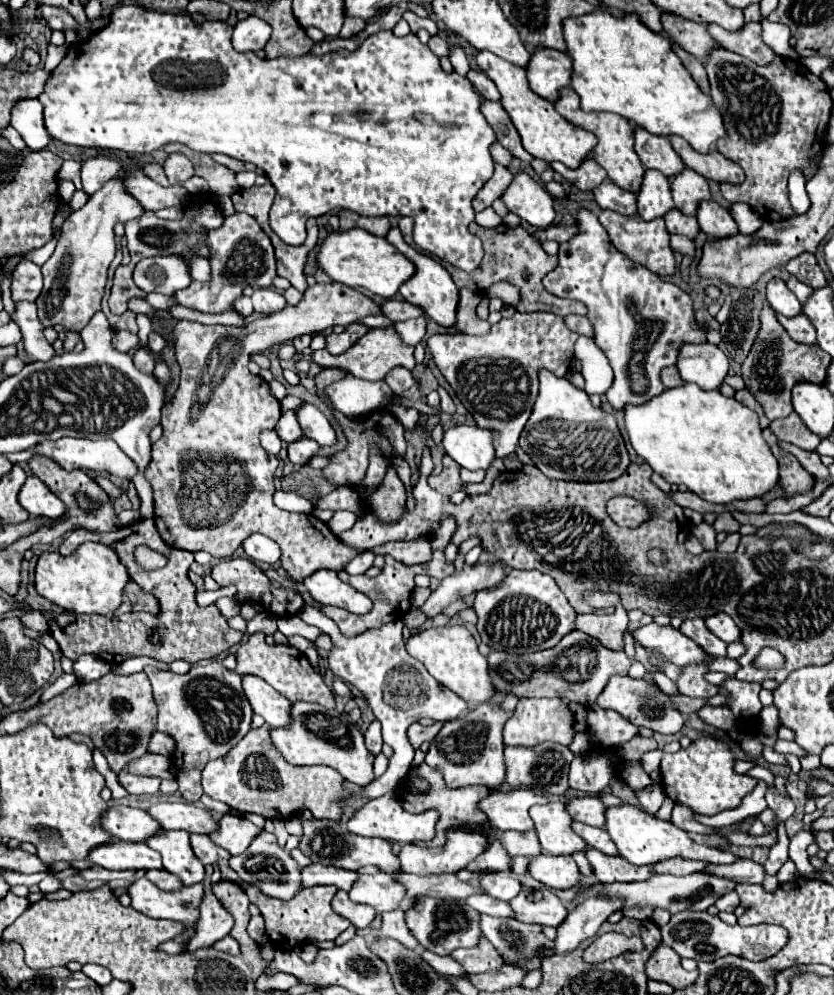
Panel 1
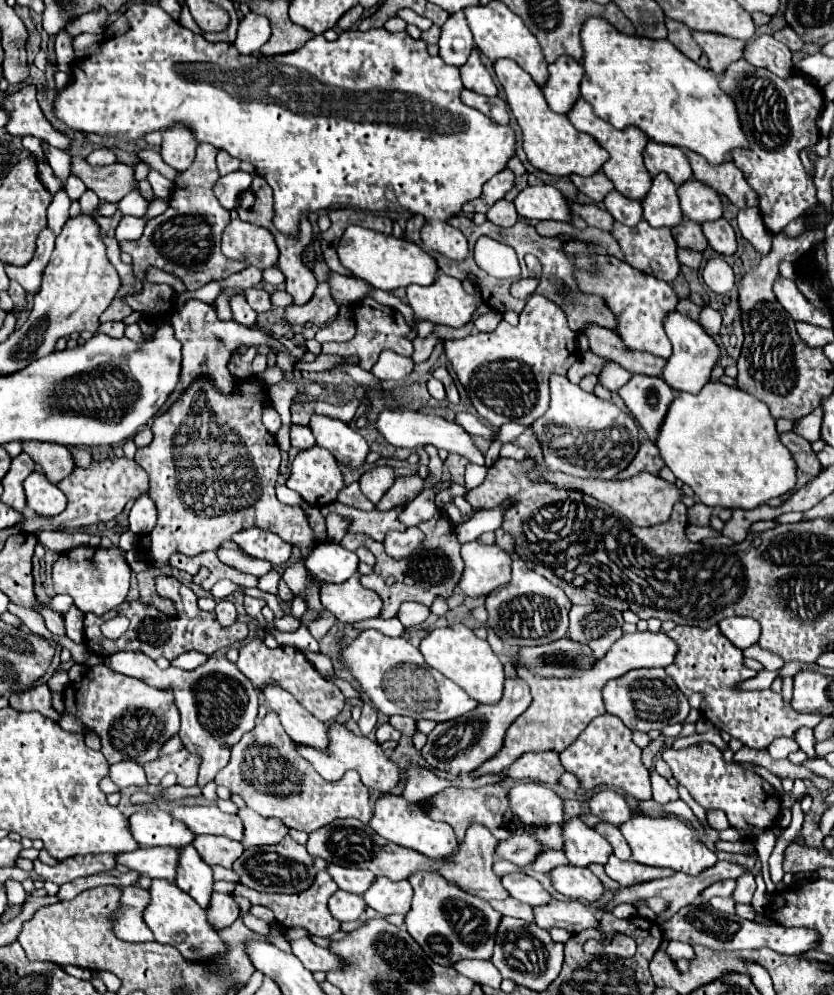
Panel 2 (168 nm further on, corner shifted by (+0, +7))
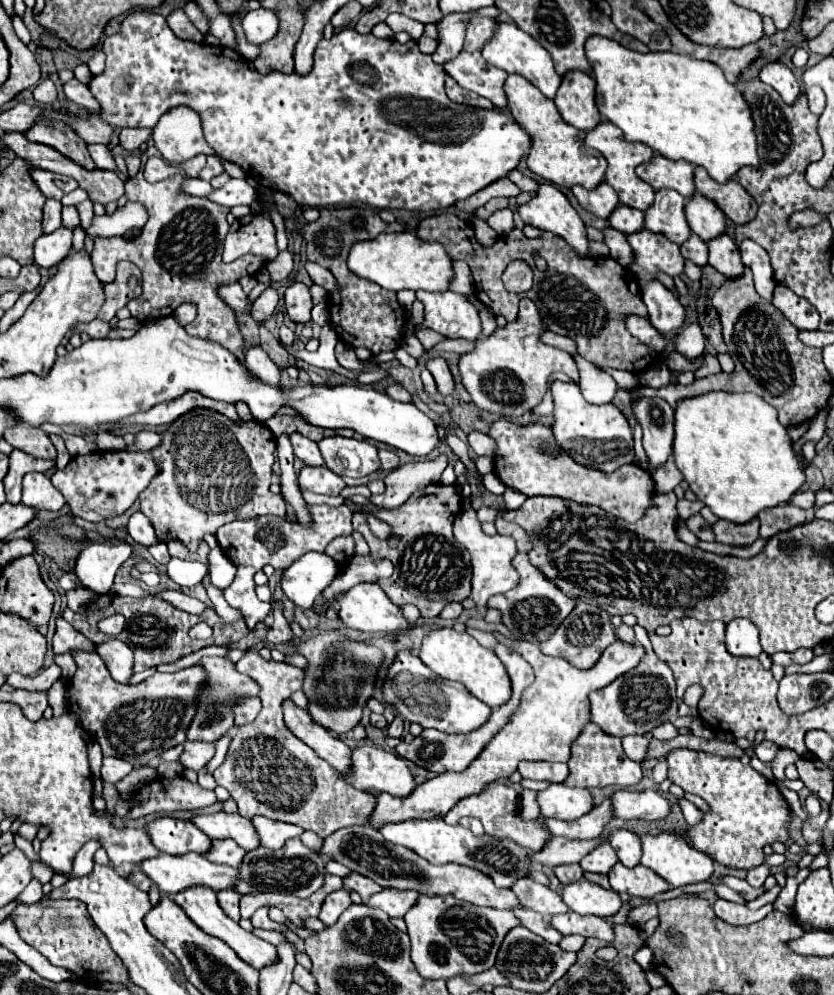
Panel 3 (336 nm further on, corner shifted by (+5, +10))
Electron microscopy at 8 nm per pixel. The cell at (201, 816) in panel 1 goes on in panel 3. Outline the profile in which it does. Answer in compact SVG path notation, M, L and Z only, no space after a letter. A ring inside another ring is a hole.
M227 812L203 814L203 816L195 816L193 824L197 824L197 828L201 828L209 838L213 840L231 838L245 850L255 850L261 844L253 822L239 814L227 814Z

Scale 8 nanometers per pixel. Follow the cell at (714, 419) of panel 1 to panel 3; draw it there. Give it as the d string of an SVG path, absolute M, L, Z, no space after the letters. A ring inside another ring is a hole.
M709 392L697 398L681 400L675 410L673 456L695 496L705 502L717 518L735 524L751 522L761 510L787 504L805 484L805 472L793 452L793 440L787 434L787 428L779 424L777 410L757 394Z

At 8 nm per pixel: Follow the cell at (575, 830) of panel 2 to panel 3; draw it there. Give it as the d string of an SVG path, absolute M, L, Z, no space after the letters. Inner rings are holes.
M609 842L597 846L591 854L587 854L581 860L581 868L585 872L597 872L597 874L609 874L609 870L613 870L613 866L619 862L615 850L609 846Z

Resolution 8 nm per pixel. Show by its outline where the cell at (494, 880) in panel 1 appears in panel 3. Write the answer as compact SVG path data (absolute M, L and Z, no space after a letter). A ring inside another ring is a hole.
M519 878L513 888L511 888L519 902L525 908L533 908L543 916L555 916L555 914L565 914L569 912L569 906L565 906L561 894L553 892L551 888L531 880L531 878Z

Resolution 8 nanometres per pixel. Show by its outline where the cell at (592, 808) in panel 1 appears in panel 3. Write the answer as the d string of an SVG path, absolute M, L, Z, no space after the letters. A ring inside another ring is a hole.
M619 790L611 798L613 812L621 820L661 820L671 814L671 802L659 790Z

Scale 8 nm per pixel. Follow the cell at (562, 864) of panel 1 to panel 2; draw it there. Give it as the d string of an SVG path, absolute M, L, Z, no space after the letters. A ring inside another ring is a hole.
M558 865L558 867L554 867L550 873L548 873L548 877L552 879L552 885L554 885L554 889L556 891L560 891L562 895L568 895L568 897L572 897L572 899L586 899L586 901L596 901L600 895L602 895L602 883L598 881L598 877L586 867L586 869L582 869L582 867L578 867L578 865Z

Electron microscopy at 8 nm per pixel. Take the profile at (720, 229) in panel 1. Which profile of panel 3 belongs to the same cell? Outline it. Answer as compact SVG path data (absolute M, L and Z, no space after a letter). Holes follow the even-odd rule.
M727 234L711 240L707 246L709 246L709 264L717 272L721 272L727 280L739 278L745 272L739 250L737 250L735 242Z

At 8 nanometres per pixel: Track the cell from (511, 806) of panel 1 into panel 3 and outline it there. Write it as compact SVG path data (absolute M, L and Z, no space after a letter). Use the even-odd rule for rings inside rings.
M551 784L537 794L541 816L557 820L577 820L585 816L595 804L587 788L569 788L565 784Z

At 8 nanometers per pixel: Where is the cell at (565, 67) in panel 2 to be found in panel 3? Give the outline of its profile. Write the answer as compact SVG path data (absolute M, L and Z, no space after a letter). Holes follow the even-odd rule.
M583 72L565 74L555 104L563 120L583 132L593 130L601 122L601 114L595 106L595 78Z

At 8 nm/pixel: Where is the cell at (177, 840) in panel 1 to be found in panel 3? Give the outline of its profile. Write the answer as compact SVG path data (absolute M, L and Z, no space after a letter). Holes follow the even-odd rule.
M197 886L197 888L191 888L191 890L183 890L179 894L173 896L173 900L185 910L185 914L209 936L215 936L215 938L221 938L241 960L245 960L247 964L251 964L253 968L263 968L263 966L269 966L277 960L277 952L275 952L275 946L263 942L261 938L253 936L251 932L243 930L235 920L231 920L229 916L223 914L221 906L217 904L217 896L213 890L205 888L205 886Z

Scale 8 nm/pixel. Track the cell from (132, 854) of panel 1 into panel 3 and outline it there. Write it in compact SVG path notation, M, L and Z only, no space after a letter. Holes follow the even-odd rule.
M159 854L157 858L145 860L141 862L141 870L157 884L157 888L167 894L167 896L175 896L181 890L193 888L193 886L205 886L211 888L213 892L221 892L221 890L233 890L237 886L237 882L241 880L239 870L231 868L231 866L221 866L221 864L213 864L209 862L205 856L201 854L185 854L185 856L169 856L169 854Z

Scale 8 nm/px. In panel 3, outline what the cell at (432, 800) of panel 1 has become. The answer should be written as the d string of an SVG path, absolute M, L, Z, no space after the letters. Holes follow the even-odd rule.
M497 782L493 786L489 786L483 794L479 796L469 796L469 798L463 798L459 800L453 810L445 816L445 822L447 824L457 824L463 816L473 816L473 818L479 818L485 826L485 832L489 836L495 836L495 838L511 838L515 840L517 844L529 848L531 852L533 850L541 850L541 846L545 846L545 842L549 842L551 834L543 822L543 818L539 818L539 826L531 826L531 822L525 822L523 818L517 818L519 816L519 808L517 808L517 792L515 788L503 784L503 782Z

